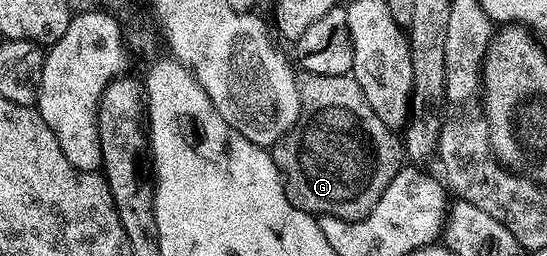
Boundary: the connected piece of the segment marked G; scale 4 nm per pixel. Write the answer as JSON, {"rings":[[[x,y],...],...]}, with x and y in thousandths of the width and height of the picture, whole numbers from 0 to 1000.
{"rings":[[[556,285],[548,324],[548,469],[521,535],[505,547],[494,594],[519,699],[519,742],[537,809],[572,840],[616,848],[627,863],[658,863],[698,777],[698,746],[713,730],[720,684],[740,656],[739,555],[720,523],[718,492],[698,480],[684,449],[684,418],[669,402],[662,340],[642,293],[581,293]]]}

